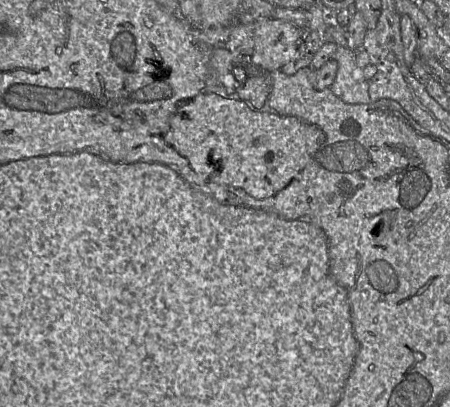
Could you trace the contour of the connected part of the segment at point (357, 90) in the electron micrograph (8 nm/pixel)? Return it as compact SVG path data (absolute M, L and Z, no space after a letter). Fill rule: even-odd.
M337 46L333 59L338 63L338 70L331 91L347 104L368 104L369 81L361 77L356 65L356 52Z

